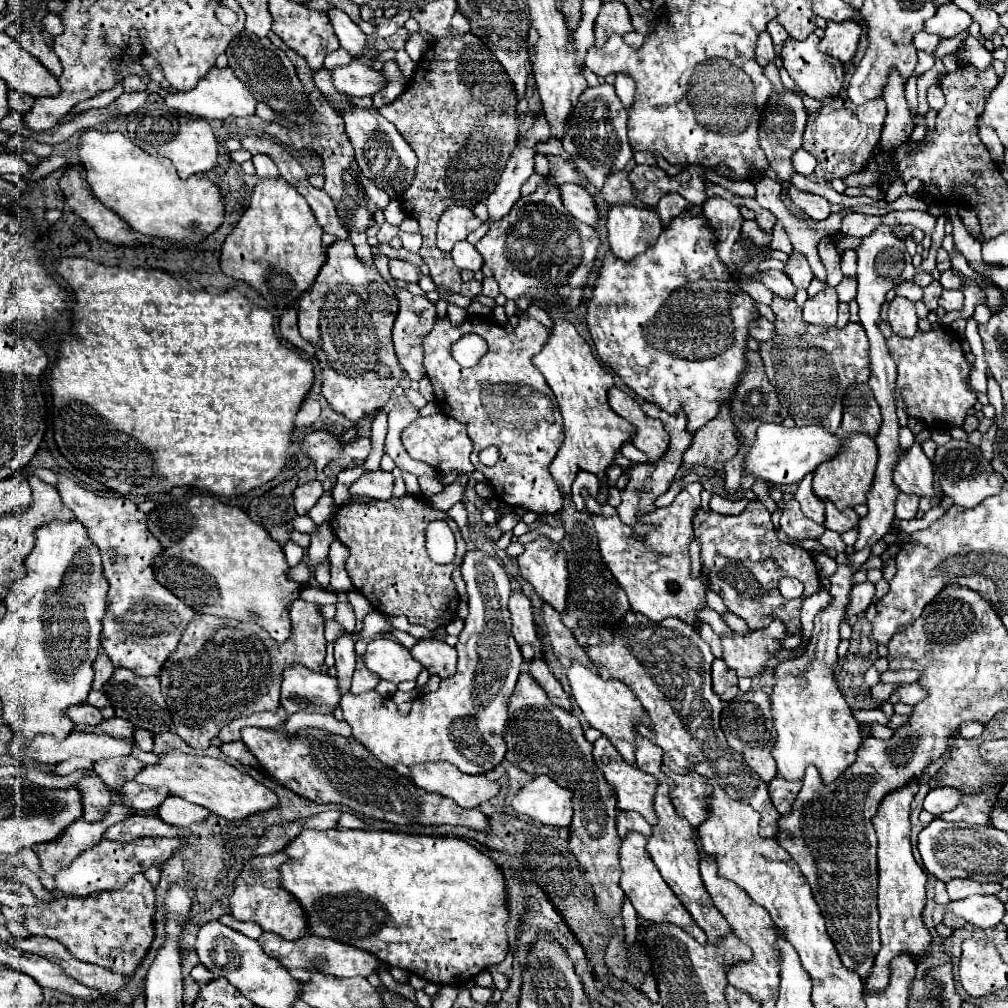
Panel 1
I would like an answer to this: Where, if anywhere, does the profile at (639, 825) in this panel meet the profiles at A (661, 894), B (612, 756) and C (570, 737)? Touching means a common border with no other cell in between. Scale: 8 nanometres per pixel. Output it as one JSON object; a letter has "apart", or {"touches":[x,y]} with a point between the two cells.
{"A":{"touches":[635,831]},"B":{"touches":[636,811]},"C":{"touches":[616,824]}}

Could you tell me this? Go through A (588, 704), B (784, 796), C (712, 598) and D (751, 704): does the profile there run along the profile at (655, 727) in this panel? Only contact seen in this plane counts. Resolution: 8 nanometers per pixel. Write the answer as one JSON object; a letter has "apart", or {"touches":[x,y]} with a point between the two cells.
{"A":{"touches":[631,691]},"B":{"touches":[771,800]},"C":"apart","D":{"touches":[735,749]}}

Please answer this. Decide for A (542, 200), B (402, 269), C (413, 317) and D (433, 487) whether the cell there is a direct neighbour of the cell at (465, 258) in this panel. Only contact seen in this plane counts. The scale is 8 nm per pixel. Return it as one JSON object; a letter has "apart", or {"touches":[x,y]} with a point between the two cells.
{"A":{"touches":[479,253]},"B":"apart","C":"apart","D":"apart"}

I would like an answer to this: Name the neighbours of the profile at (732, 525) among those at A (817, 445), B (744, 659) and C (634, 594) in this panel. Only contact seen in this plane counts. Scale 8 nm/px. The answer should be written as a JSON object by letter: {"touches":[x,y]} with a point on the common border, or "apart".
{"A":{"touches":[763,481]},"B":{"touches":[769,622]},"C":{"touches":[693,521]}}

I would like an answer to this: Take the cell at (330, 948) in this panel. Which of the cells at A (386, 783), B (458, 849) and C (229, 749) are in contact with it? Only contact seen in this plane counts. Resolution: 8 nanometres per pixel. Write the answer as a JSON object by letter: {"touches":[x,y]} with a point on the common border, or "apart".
{"A":"apart","B":{"touches":[348,944]},"C":"apart"}

